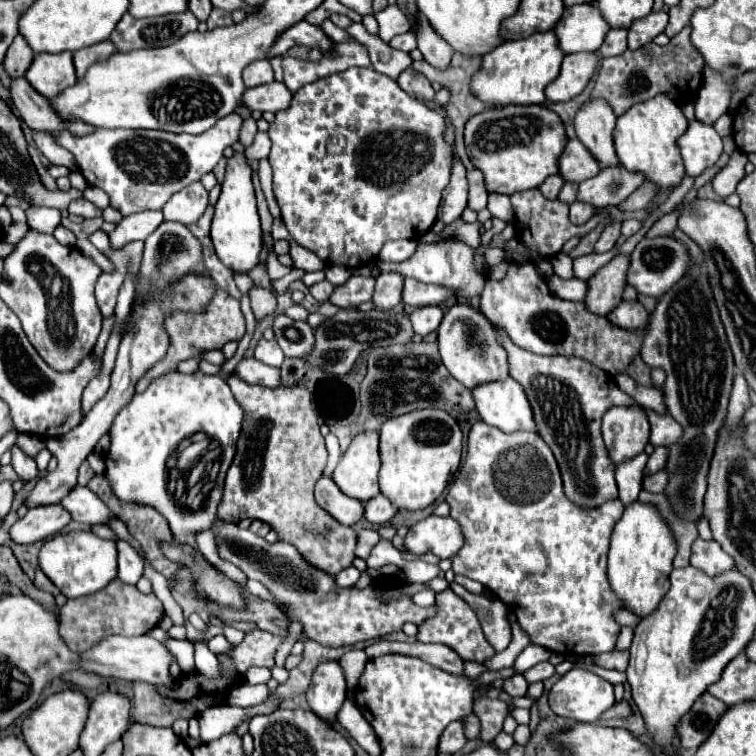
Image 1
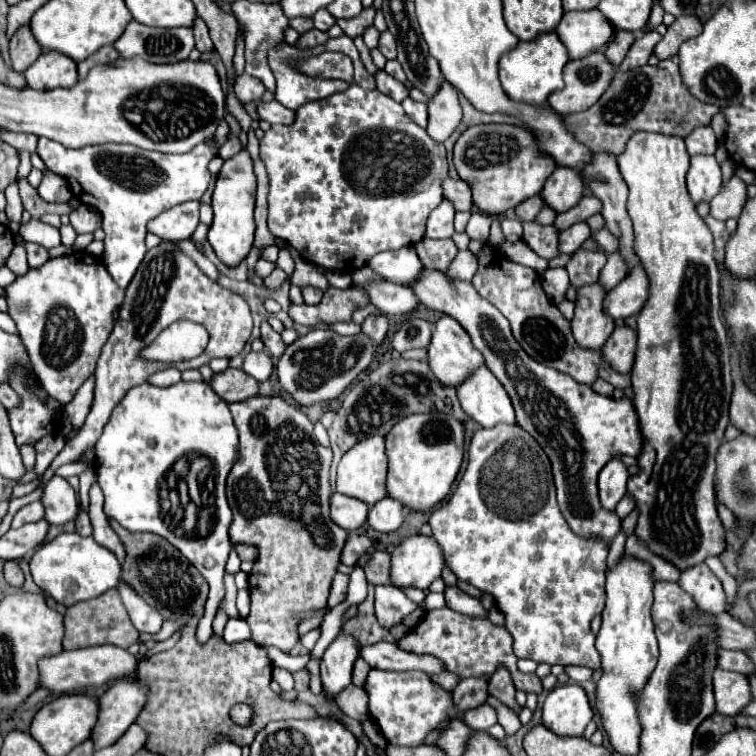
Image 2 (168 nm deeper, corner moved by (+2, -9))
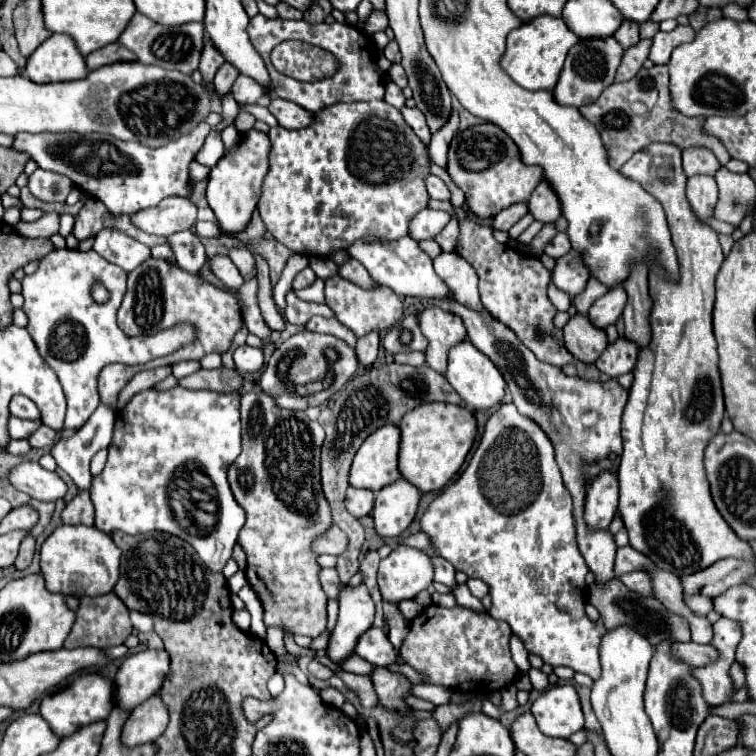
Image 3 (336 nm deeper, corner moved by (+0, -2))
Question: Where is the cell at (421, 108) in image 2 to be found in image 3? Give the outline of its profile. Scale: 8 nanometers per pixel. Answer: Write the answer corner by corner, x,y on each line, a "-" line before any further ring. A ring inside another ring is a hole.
403,107
401,109
405,121
413,127
413,131
423,139
423,143
429,143
429,137
431,137
431,131
427,127
427,121
425,121
425,115
417,109
417,107

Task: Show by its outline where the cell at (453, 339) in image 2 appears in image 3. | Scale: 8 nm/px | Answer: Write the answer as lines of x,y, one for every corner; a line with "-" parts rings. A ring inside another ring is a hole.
429,307
419,313
419,327
427,337
427,363
439,371
447,371
447,353
451,347
467,339
463,319
443,311
443,307

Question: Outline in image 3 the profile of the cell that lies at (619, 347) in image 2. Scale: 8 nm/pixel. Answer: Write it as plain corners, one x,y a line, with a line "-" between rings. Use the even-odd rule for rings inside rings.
619,337
615,343
611,343
603,353
601,357
597,359
597,367
599,371
611,375
611,377
619,377
623,373
629,373
633,371
635,367
635,361
637,361
637,353
639,353
639,347
637,343
631,343
631,339
625,339
625,337

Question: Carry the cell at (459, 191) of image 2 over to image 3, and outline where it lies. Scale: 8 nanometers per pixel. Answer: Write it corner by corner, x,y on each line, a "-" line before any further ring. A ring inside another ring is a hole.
435,175
427,177
427,191
431,195
431,199
441,199
441,201
449,201
451,199
451,191
449,187

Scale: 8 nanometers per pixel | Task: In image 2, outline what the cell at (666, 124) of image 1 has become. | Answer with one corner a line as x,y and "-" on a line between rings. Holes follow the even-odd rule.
637,132
627,142
625,152
617,158
619,172
629,188
629,200
627,200
627,212
631,216
633,228
635,228
635,254
639,256
645,274
649,278
649,298
643,306
643,310
637,316
637,356
631,370
631,386
633,386
633,406
637,410
637,418
641,422
641,436
645,438
645,450
639,454
639,474
631,476
627,482
627,494
635,500
635,506
639,508
639,518
635,526
635,536
647,544
647,548
653,554
659,554
667,562
673,562
673,566
681,570
687,570
689,566
697,566
705,562
709,556
721,556
725,550
725,528
717,516
717,504
715,504
715,490
713,490
713,474
715,474
715,454
717,448
723,442
723,432
729,424
729,400
733,392
733,376
731,376
731,354
729,354
729,342
725,334
725,324
721,322
721,272
715,260
715,246
713,246
713,234
703,222
703,218
697,214
693,200
687,194
685,186
685,174
689,170
689,154
685,148
685,142
681,138
671,138
663,134
653,132

